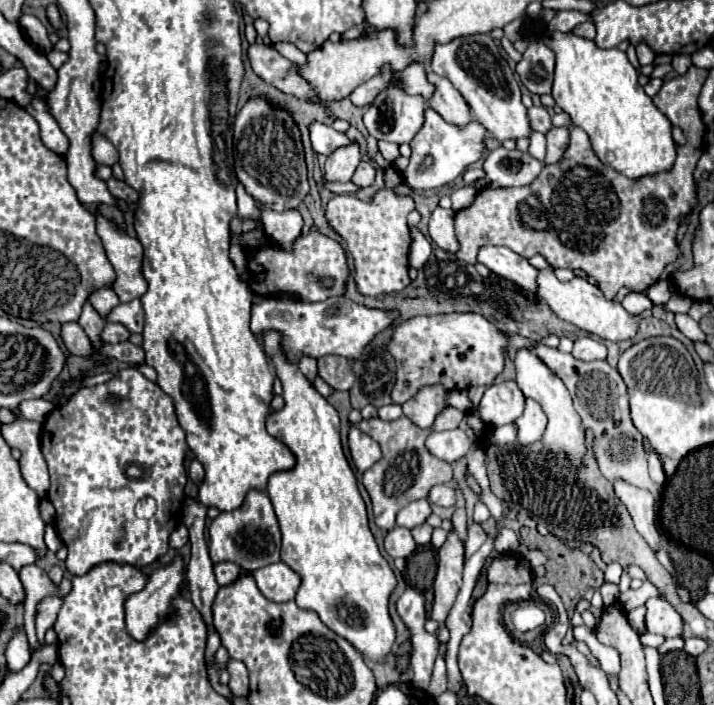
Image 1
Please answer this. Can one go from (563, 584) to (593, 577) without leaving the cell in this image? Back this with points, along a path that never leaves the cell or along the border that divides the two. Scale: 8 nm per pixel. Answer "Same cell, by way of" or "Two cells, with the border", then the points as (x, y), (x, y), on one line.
Same cell, by way of (578, 584)

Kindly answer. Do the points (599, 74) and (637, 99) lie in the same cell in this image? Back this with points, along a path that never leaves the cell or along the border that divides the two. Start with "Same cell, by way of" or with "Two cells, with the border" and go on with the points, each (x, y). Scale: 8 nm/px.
Same cell, by way of (618, 88)

